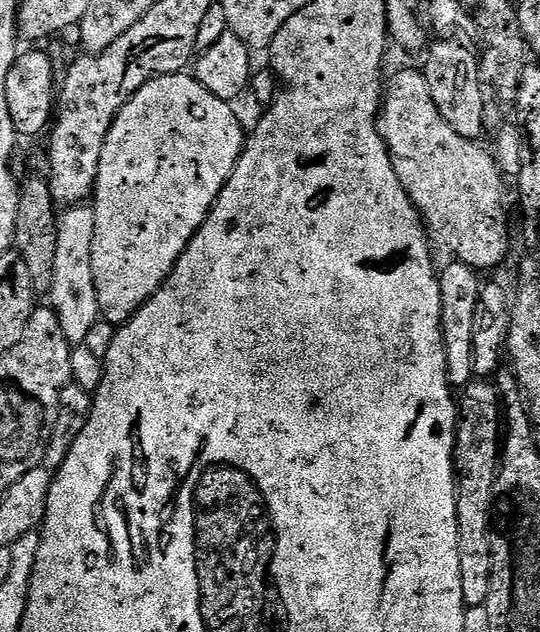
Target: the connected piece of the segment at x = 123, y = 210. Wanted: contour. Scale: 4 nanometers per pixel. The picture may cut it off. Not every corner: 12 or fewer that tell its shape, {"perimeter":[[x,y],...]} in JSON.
{"perimeter":[[160,75],[112,122],[90,257],[103,322],[158,293],[246,142]]}

